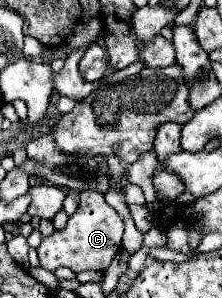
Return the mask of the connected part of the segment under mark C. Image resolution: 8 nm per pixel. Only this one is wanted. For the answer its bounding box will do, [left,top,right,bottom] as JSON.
[37,190,124,272]

